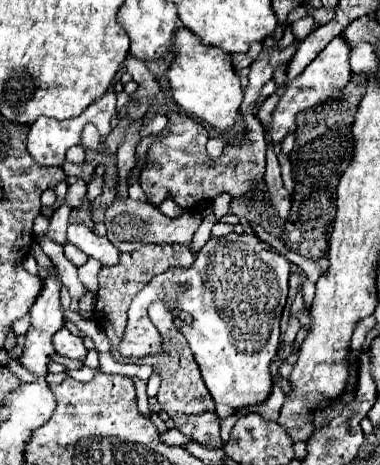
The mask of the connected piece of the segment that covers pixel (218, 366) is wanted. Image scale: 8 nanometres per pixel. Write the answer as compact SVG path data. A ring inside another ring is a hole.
M237 232L221 238L211 236L189 268L169 268L137 292L119 350L123 356L159 354L160 335L147 316L147 308L157 294L177 294L177 284L187 282L189 290L177 294L177 306L183 316L175 318L175 326L187 338L209 394L217 404L231 408L259 404L273 388L269 364L279 348L279 320L287 302L287 280L289 260L269 250L257 236ZM233 328L239 328L239 333L233 333Z

